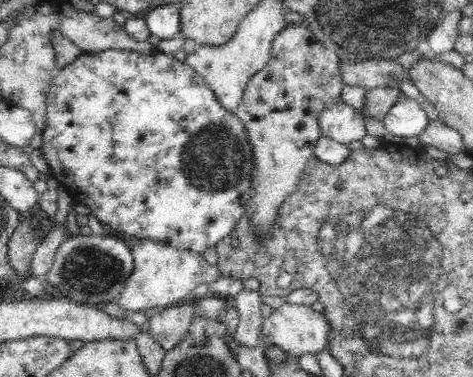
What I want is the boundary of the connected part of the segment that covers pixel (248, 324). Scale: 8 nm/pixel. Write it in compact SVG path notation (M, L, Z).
M243 288L230 302L240 315L240 323L235 333L236 341L246 347L257 347L261 344L259 337L263 326L261 294L259 291L246 291Z

